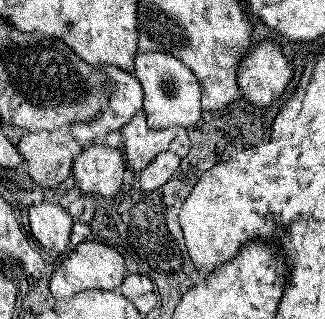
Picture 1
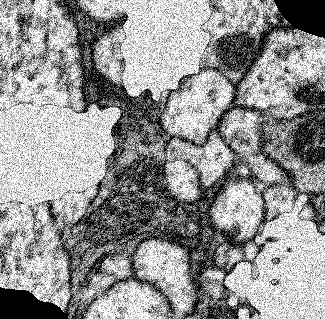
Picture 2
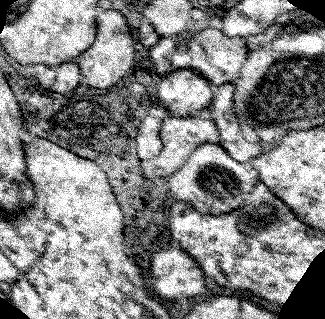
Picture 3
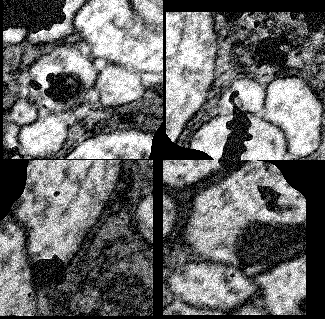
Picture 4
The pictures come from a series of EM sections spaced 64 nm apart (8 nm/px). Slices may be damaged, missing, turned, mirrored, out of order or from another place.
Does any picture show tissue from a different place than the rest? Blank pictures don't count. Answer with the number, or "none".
none

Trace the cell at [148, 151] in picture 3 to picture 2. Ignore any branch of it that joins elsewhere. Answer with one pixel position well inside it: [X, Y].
[183, 184]

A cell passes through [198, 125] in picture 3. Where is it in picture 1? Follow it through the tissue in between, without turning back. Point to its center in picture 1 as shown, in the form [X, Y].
[142, 148]

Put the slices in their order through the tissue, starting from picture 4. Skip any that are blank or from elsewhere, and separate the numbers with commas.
4, 2, 1, 3

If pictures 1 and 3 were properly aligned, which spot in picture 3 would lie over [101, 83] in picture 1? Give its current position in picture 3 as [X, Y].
[260, 127]

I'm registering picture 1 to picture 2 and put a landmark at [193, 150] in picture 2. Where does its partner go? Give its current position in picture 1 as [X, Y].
[157, 136]

